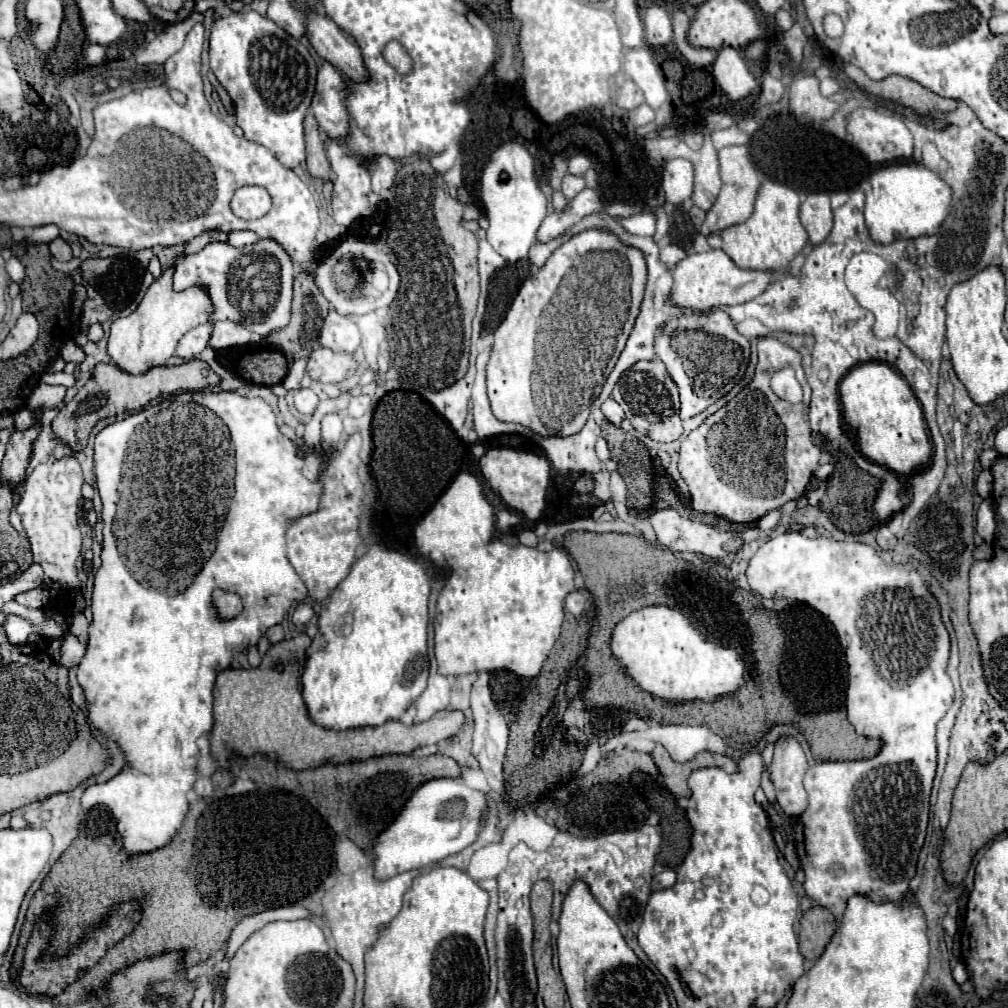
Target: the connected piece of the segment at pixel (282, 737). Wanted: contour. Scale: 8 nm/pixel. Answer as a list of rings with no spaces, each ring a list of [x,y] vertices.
[[[300,634],[298,638],[274,644],[258,668],[228,668],[218,672],[214,686],[214,728],[210,736],[214,760],[228,762],[232,752],[242,756],[262,752],[292,770],[306,770],[328,762],[340,764],[382,754],[410,754],[426,744],[438,744],[452,738],[466,724],[464,712],[440,710],[430,720],[412,726],[400,720],[388,720],[378,728],[362,726],[350,730],[330,730],[318,726],[310,720],[300,690],[306,648],[310,644],[312,638]]]

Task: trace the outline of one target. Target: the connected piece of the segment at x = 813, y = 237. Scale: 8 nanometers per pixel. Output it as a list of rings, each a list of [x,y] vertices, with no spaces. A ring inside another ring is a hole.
[[[826,192],[808,194],[800,204],[800,222],[808,232],[810,246],[824,242],[832,232],[832,224],[834,224],[830,196]]]

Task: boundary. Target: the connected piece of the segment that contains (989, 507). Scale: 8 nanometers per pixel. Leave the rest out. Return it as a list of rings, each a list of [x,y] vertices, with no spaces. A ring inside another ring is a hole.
[[[992,498],[982,500],[978,512],[976,512],[976,532],[980,534],[980,538],[988,544],[994,542],[996,538],[996,530],[998,530],[998,520],[996,520],[996,512],[994,512],[994,502]]]

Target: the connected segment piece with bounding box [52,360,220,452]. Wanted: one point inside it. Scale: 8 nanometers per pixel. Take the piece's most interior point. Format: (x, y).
(110, 391)

